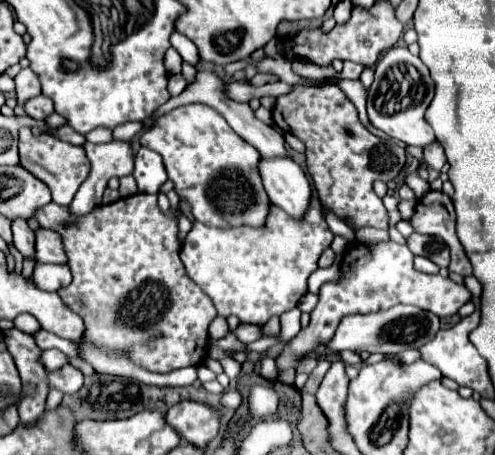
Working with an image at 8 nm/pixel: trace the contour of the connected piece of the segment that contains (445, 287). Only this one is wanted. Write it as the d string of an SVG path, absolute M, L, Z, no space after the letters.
M353 241L347 245L341 263L343 279L339 283L327 283L321 287L319 303L311 311L311 323L307 329L301 329L295 339L285 347L285 351L277 357L279 371L293 367L293 361L305 357L307 353L315 351L321 341L329 341L333 337L337 321L349 313L371 313L379 309L389 309L393 305L415 305L425 311L435 313L441 319L453 317L457 309L471 299L471 293L465 285L453 283L449 277L441 275L427 275L413 267L413 253L407 245L397 245L393 241L385 241L373 247L361 245Z

